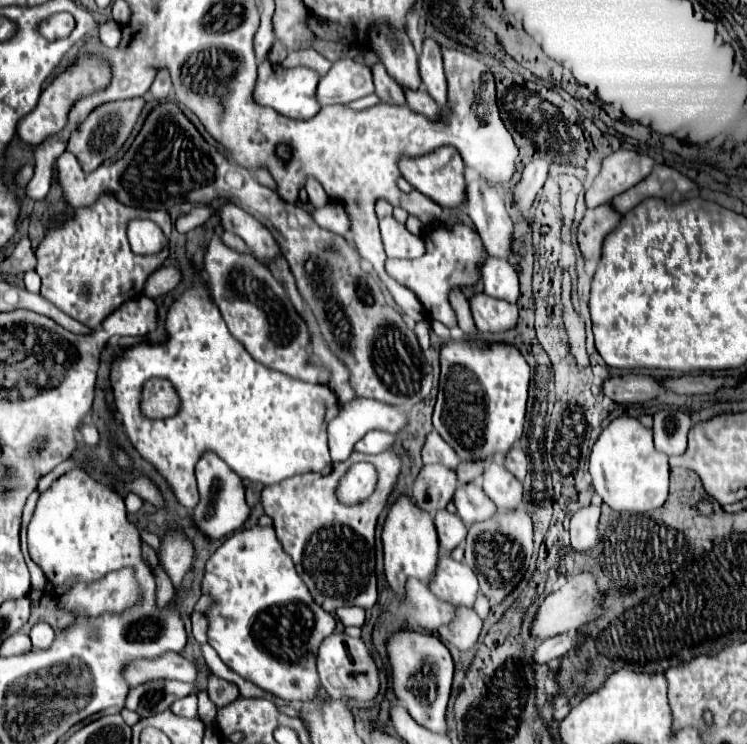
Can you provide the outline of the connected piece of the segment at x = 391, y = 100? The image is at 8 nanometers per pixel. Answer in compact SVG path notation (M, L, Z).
M379 63L371 67L371 71L373 71L375 93L381 99L381 103L405 105L405 93L401 91L401 87L397 87L397 83L393 83L393 79L389 79L389 73L385 71L385 67Z

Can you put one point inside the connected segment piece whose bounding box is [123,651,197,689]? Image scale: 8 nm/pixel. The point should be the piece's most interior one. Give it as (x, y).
(169, 665)

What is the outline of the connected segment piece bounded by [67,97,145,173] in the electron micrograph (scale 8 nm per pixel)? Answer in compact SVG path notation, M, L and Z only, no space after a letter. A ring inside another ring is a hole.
M143 97L125 99L125 101L111 101L111 103L103 103L103 105L95 107L87 115L87 119L79 125L79 129L67 141L67 151L71 151L77 157L83 171L89 173L89 171L97 169L101 163L111 159L123 147L123 143L131 135L135 123L143 111L143 105L145 105Z

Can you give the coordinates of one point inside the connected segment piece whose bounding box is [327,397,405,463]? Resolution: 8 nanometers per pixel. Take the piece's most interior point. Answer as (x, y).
(356, 417)

